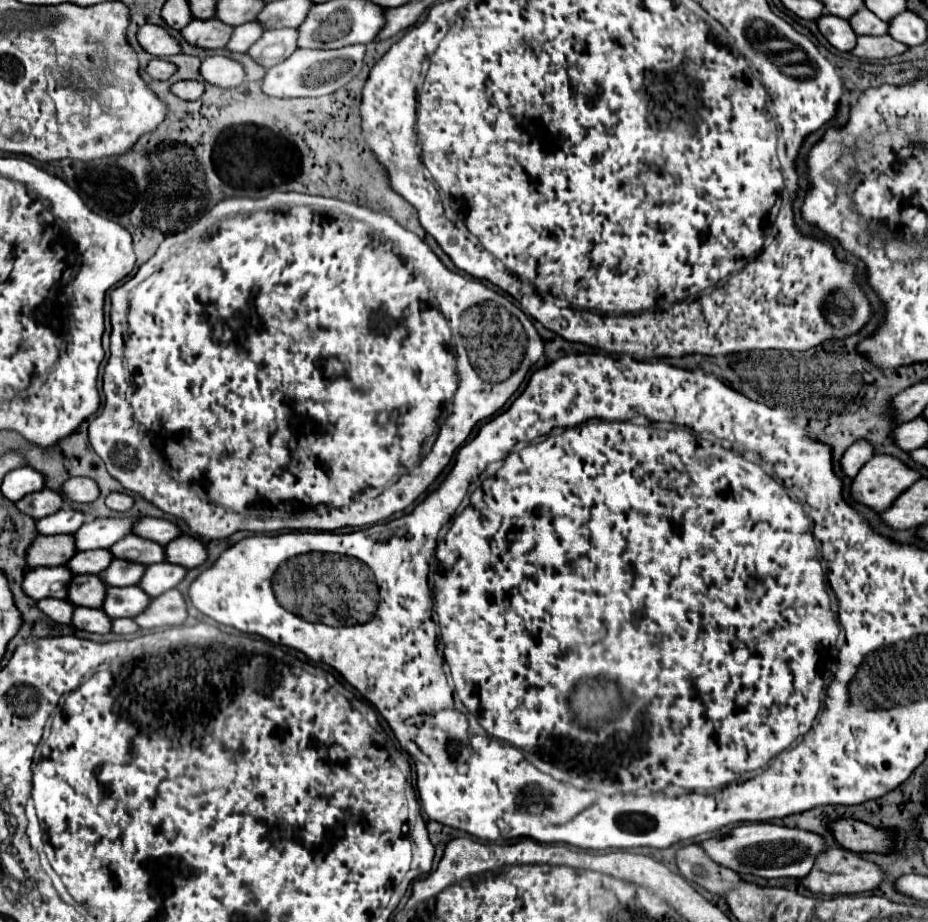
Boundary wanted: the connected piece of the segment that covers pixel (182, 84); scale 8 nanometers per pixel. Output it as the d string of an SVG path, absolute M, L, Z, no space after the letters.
M179 81L171 85L171 93L177 95L179 99L197 99L203 93L203 83L197 81Z

